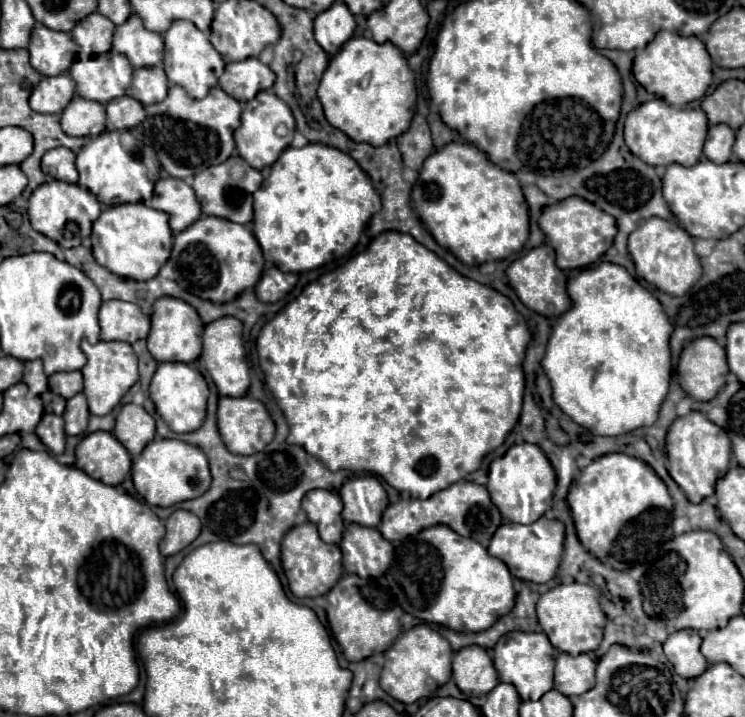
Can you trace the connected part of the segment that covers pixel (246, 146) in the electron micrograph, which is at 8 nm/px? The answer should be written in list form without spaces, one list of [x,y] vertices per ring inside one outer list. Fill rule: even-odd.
[[[262,90],[260,94],[256,94],[256,98],[252,98],[250,102],[246,102],[246,108],[242,112],[242,124],[240,128],[234,131],[234,140],[238,154],[256,170],[262,170],[264,166],[272,166],[272,162],[276,162],[276,158],[290,146],[292,136],[278,136],[276,134],[276,126],[286,124],[290,132],[294,132],[294,116],[290,112],[290,108],[270,90]]]

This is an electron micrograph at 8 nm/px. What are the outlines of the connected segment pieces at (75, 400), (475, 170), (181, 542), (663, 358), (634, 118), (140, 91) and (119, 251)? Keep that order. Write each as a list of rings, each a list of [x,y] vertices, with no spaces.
[[[80,392],[76,396],[72,396],[68,402],[66,402],[66,410],[64,410],[64,430],[68,436],[82,436],[86,434],[86,426],[88,426],[88,418],[90,418],[90,412],[88,412],[88,404],[86,404],[86,396]]]
[[[452,142],[424,160],[420,178],[412,188],[412,206],[424,226],[436,238],[436,242],[442,248],[448,248],[466,266],[478,266],[490,260],[504,260],[520,252],[528,238],[528,204],[522,196],[520,182],[512,172],[506,172],[488,162],[486,154],[472,144]]]
[[[174,510],[166,520],[166,536],[160,540],[162,556],[172,556],[190,546],[200,534],[200,520],[188,510]]]
[[[602,262],[596,268],[586,268],[576,274],[568,282],[568,294],[572,308],[558,318],[542,360],[552,384],[554,402],[574,422],[598,436],[620,436],[640,426],[652,426],[668,394],[672,370],[668,344],[672,324],[660,302],[624,266],[612,262]]]
[[[650,100],[632,110],[626,118],[626,146],[636,154],[642,162],[650,166],[670,166],[674,162],[682,166],[694,166],[702,158],[704,138],[708,134],[708,118],[704,110],[688,110],[668,106],[664,100]]]
[[[160,64],[152,66],[152,68],[134,70],[132,88],[128,90],[128,94],[132,98],[136,98],[144,106],[148,106],[148,104],[162,102],[166,98],[166,92],[168,92],[168,80],[166,80],[164,68]]]
[[[142,202],[120,204],[108,208],[92,226],[92,252],[98,264],[110,272],[130,280],[150,280],[170,258],[172,232],[168,226],[168,214],[152,210]]]

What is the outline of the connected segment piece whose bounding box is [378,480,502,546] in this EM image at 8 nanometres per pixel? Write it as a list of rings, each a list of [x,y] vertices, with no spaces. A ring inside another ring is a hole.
[[[460,480],[460,482],[452,484],[450,488],[436,492],[434,496],[430,496],[426,500],[408,498],[408,500],[400,500],[400,502],[388,506],[382,514],[382,522],[380,522],[378,530],[380,530],[380,534],[384,534],[384,538],[394,542],[394,540],[404,540],[408,536],[416,536],[420,530],[436,526],[436,524],[446,524],[452,530],[456,530],[460,536],[472,538],[472,540],[480,542],[482,546],[488,546],[490,538],[502,524],[502,516],[500,516],[498,508],[492,504],[486,486],[480,486],[480,484],[468,482],[468,480]]]

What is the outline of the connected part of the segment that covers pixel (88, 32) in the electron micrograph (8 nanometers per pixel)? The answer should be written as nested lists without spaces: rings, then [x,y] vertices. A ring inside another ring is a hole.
[[[92,12],[88,18],[80,20],[74,30],[70,32],[74,42],[86,52],[86,54],[104,54],[112,48],[112,36],[114,36],[114,24],[104,18],[100,12]]]

